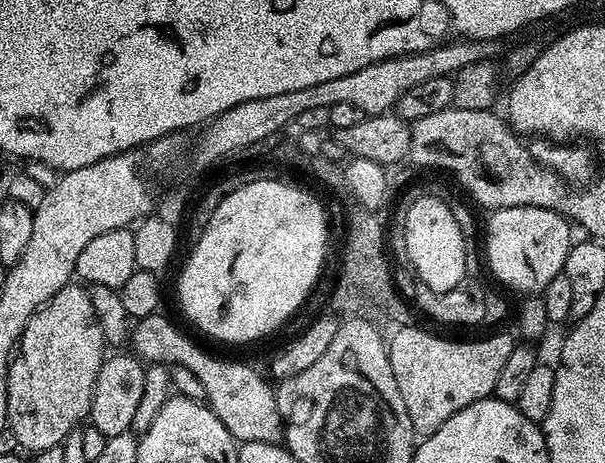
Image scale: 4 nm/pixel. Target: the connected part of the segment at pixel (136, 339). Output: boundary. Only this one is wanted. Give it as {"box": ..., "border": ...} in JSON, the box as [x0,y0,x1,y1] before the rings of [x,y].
{"box":[129,314,283,442],"border":[[[163,314],[147,316],[132,327],[129,337],[130,347],[140,361],[150,364],[174,366],[180,364],[185,370],[197,374],[197,382],[205,386],[206,405],[229,430],[237,442],[269,442],[283,440],[283,419],[277,410],[275,388],[267,385],[268,377],[250,368],[247,364],[238,364],[235,360],[222,360],[219,356],[210,356],[203,348],[198,348],[183,332],[178,332]]]}

